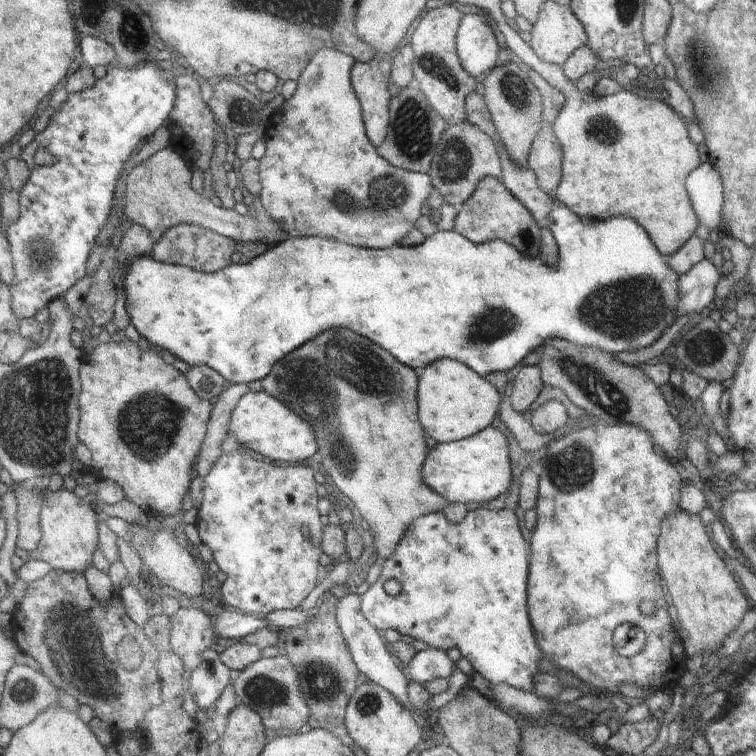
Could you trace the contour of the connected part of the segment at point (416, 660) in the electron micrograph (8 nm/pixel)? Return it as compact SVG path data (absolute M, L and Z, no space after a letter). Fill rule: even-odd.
M433 647L418 651L407 665L408 678L421 685L434 678L449 679L456 670L456 663L447 653Z

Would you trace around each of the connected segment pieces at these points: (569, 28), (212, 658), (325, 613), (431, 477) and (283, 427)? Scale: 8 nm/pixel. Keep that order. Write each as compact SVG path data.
M547 1L539 11L539 20L532 28L532 39L529 42L534 54L544 62L563 65L572 52L587 44L587 31L579 17L572 12L569 5Z
M208 648L202 653L200 666L192 672L190 690L198 702L198 706L214 706L224 686L230 682L230 670L223 663L222 657Z
M327 592L321 599L321 604L313 610L314 616L308 626L292 627L281 633L281 652L292 661L296 672L300 672L298 682L304 700L312 699L312 720L308 719L311 728L328 730L344 744L352 746L354 740L348 736L344 726L344 716L348 701L361 683L362 674L354 664L354 659L336 622L338 598Z
M483 428L475 435L469 436L459 441L444 442L436 444L435 448L430 448L432 454L428 454L427 460L420 470L422 482L428 482L426 486L443 496L449 503L460 502L478 502L478 504L487 504L491 500L498 499L500 494L506 494L510 484L512 484L512 466L510 466L510 444L506 436L496 430L496 428Z
M248 391L236 405L230 418L229 432L237 438L243 450L254 450L265 459L278 462L311 461L311 456L318 452L318 442L310 422L294 414L292 409L266 391Z

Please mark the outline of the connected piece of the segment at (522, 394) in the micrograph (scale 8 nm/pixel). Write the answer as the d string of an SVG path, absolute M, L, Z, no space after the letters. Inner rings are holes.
M524 365L514 378L510 400L514 410L522 413L542 394L543 376L539 365Z

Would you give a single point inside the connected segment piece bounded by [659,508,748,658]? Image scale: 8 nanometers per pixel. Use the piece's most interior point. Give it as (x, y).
(709, 604)

